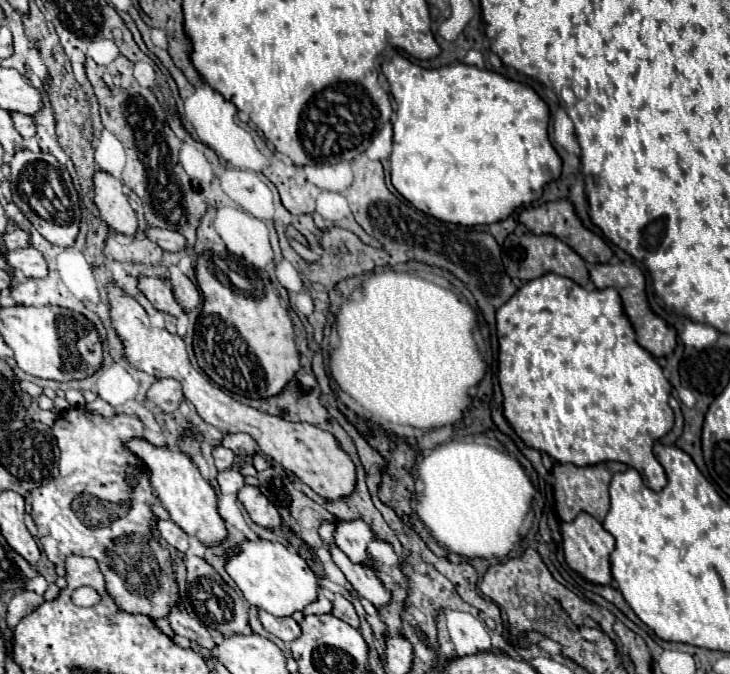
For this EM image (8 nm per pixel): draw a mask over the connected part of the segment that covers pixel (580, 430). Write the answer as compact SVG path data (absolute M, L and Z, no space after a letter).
M547 273L541 275L533 281L527 281L499 311L497 311L497 337L499 337L499 385L503 391L503 413L507 417L507 421L511 423L511 427L515 429L515 433L533 449L545 451L547 455L551 455L555 461L559 463L573 463L579 467L585 465L597 465L603 461L621 461L633 469L637 469L641 473L641 477L645 479L645 485L653 491L659 491L665 487L667 483L667 475L665 469L661 467L661 463L655 459L653 455L653 441L657 437L663 437L671 431L673 427L673 409L669 407L669 395L671 395L671 385L667 381L667 377L663 375L661 365L655 361L655 357L643 349L637 343L637 335L635 329L631 325L631 321L627 319L625 311L623 311L623 303L621 303L621 295L617 293L617 289L607 287L607 289L593 289L587 291L581 285L577 285L575 281L555 275L555 273Z

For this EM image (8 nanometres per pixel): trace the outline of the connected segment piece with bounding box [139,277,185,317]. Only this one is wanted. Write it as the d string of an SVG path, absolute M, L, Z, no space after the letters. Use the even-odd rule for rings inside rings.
M141 277L139 279L139 289L143 291L143 295L163 313L169 313L169 315L175 315L179 317L183 311L181 303L175 299L173 295L173 289L167 281L163 279L157 279L157 277Z

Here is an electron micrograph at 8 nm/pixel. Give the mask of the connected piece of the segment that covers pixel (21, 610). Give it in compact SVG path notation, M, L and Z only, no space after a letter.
M19 591L15 593L15 597L11 599L9 603L9 609L7 609L7 625L13 629L25 615L29 615L35 607L39 607L45 599L33 591Z

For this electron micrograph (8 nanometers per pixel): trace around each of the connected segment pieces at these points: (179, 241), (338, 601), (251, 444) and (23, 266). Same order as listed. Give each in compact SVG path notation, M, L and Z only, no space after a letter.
M149 227L147 229L147 237L151 241L155 241L165 251L185 251L187 249L187 239L181 233L177 233L177 231Z
M335 595L335 599L333 599L333 615L335 615L337 619L349 623L351 627L359 629L359 617L357 617L351 601L347 601L347 599L341 597L341 595Z
M235 433L235 435L227 435L223 441L225 447L229 447L237 457L253 457L257 455L257 443L251 435L247 433Z
M27 247L27 249L17 249L17 251L9 251L9 263L19 269L23 275L27 277L37 277L37 279L43 279L47 277L47 261L45 257L33 249L33 247Z

